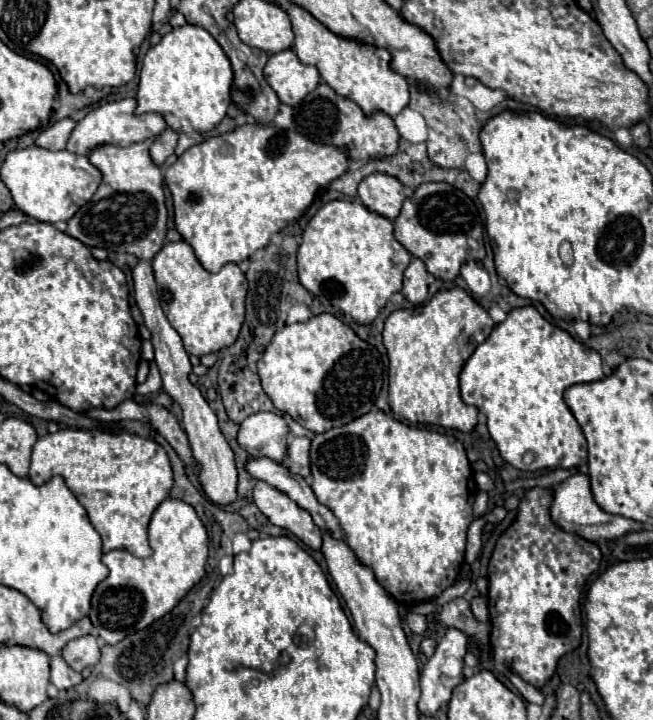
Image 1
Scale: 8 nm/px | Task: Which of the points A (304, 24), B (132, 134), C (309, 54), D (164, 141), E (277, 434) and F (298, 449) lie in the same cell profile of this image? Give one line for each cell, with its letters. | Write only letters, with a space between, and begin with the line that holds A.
A C
B
D
E
F

